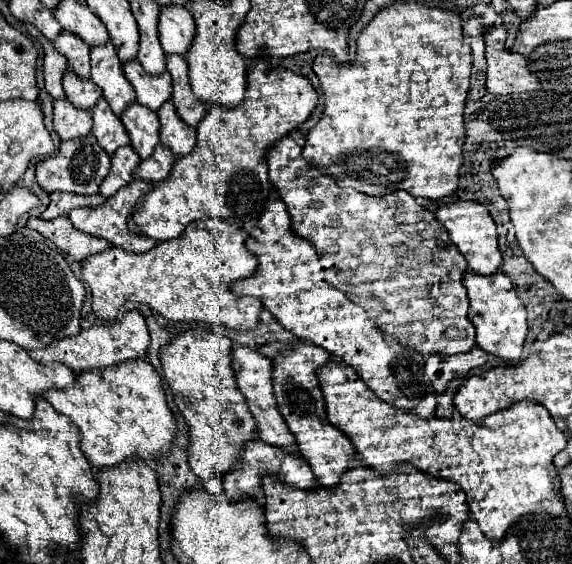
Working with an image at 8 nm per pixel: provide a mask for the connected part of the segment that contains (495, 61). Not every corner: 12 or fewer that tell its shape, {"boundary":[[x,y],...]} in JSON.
{"boundary":[[490,28],[486,90],[520,94],[538,90],[526,58],[504,48],[506,28]]}

